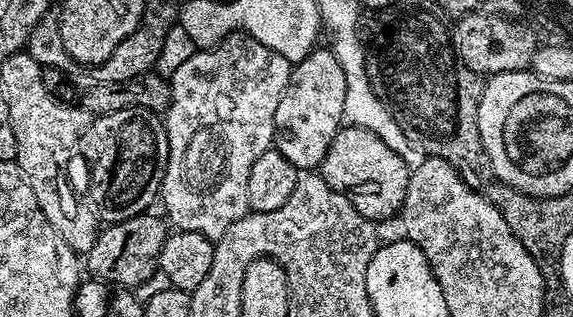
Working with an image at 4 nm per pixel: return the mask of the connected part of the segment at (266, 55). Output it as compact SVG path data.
M241 32L228 34L225 38L219 40L215 46L198 48L193 52L195 54L191 58L184 59L175 68L174 75L169 75L168 78L170 84L170 107L167 108L164 115L164 125L168 136L168 164L162 181L160 202L166 205L165 217L175 231L187 230L188 232L196 232L205 238L217 240L220 236L224 236L224 232L228 232L228 228L232 228L232 224L236 224L236 220L243 218L250 210L248 204L248 175L252 172L252 164L256 164L256 160L260 160L260 156L264 151L271 149L274 141L276 107L279 106L280 96L284 96L286 86L290 82L292 64L288 60L284 60L284 56L280 56L280 52L272 52L272 48L260 44L260 40Z

